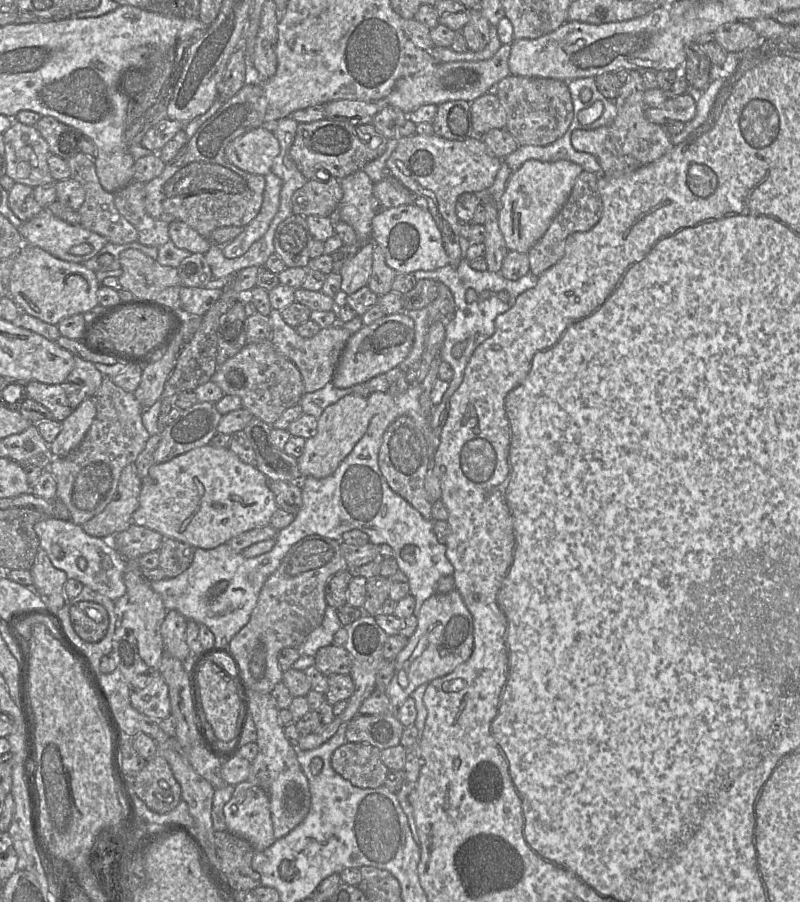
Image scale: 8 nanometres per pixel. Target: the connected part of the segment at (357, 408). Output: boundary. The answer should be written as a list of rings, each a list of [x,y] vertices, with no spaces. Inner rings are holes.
[[[372,392],[367,397],[349,394],[328,406],[318,418],[317,434],[306,440],[304,452],[297,459],[302,477],[322,479],[332,475],[365,434],[372,417],[388,411],[394,403],[394,396],[388,392]]]

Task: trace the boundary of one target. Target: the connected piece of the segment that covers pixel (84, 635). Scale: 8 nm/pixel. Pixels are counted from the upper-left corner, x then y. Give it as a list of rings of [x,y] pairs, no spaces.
[[[94,602],[69,604],[70,620],[75,633],[85,642],[101,641],[108,630],[109,616],[107,610]]]

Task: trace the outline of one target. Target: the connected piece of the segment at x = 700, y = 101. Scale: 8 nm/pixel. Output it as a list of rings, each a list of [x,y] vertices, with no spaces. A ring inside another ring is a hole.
[[[719,73],[719,77],[710,81],[706,88],[700,93],[696,93],[696,114],[694,118],[686,122],[683,130],[671,136],[673,146],[681,143],[695,128],[700,126],[708,117],[715,97],[726,81],[726,75]]]

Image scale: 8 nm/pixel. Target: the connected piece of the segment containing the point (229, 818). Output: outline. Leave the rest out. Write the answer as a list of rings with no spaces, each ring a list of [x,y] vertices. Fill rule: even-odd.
[[[249,781],[235,785],[223,811],[227,830],[247,840],[256,852],[275,843],[270,801],[260,787]]]

